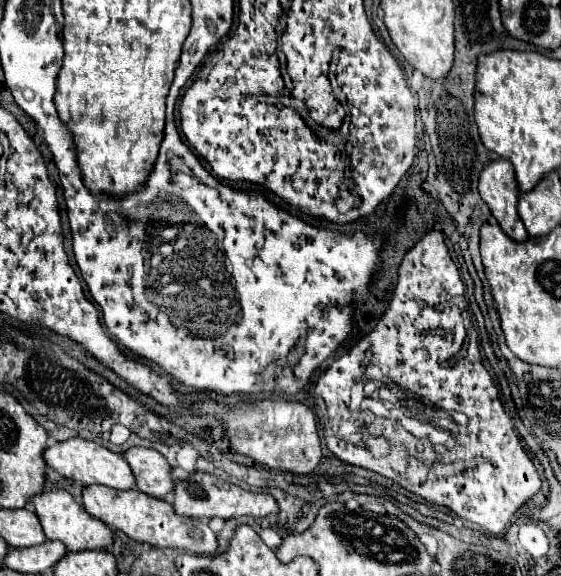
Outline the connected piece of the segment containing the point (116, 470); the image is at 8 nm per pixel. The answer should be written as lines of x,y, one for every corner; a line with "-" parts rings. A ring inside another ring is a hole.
71,437
63,443
47,447
43,457
45,457
45,463
51,469
55,469
59,475
73,479
73,481
81,481
83,485
99,483
99,485
107,485
113,489
133,489
135,487
135,475
131,475
131,467
127,467
123,455
105,449
103,445
97,445
95,441

